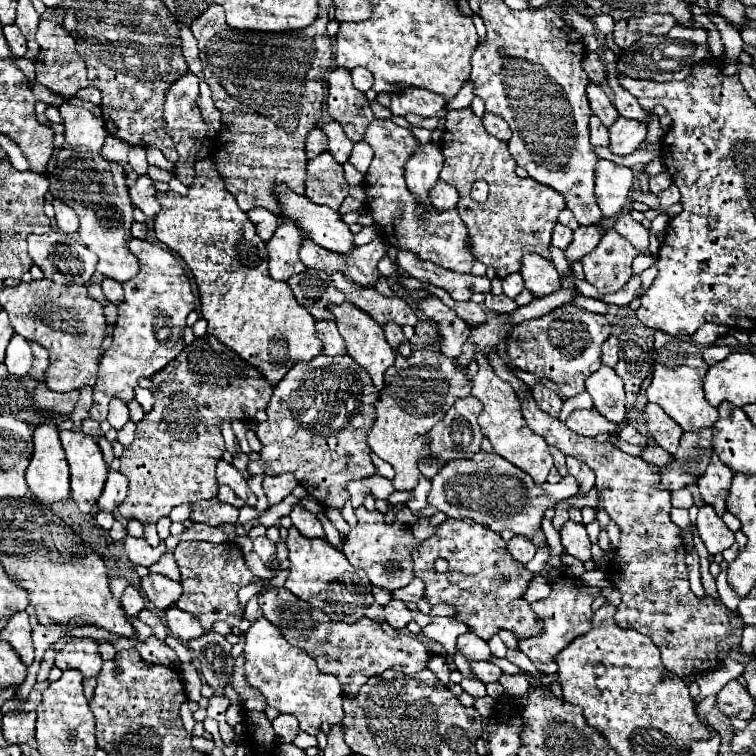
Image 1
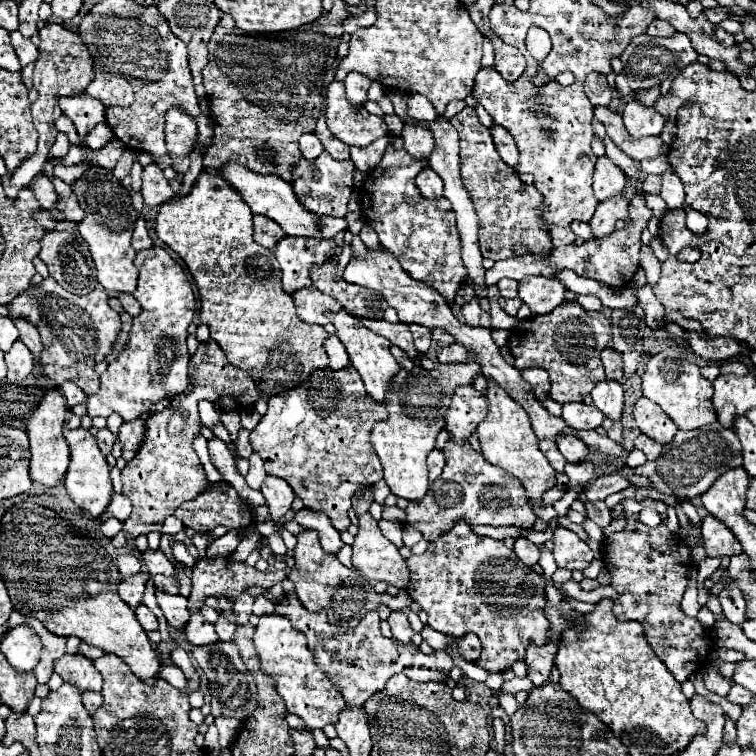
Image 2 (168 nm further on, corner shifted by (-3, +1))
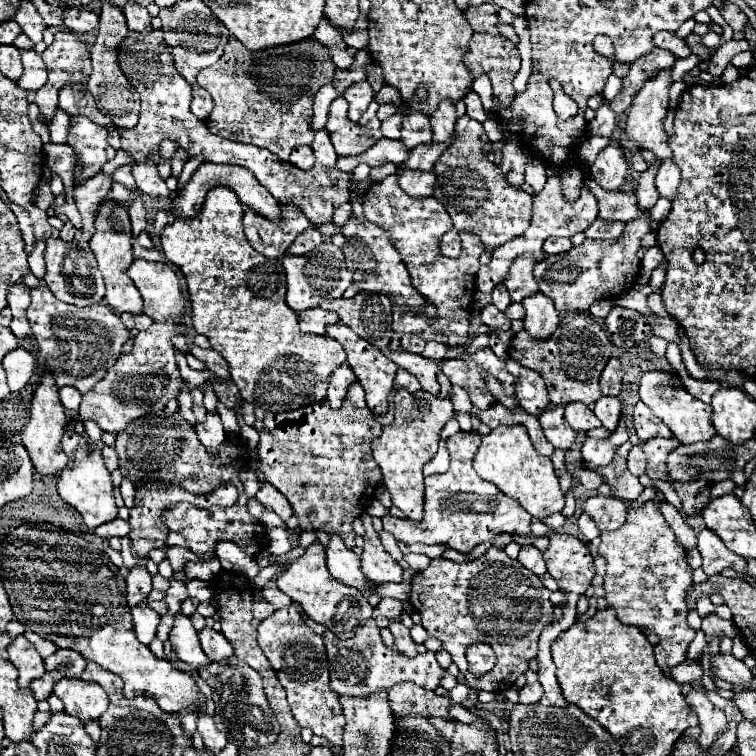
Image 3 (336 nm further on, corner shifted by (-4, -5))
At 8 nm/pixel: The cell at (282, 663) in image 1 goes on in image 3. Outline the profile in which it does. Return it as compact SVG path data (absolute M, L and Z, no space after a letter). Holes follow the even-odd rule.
M296 605L276 609L258 627L258 643L268 657L280 685L288 693L288 705L300 727L312 729L314 735L324 737L332 745L334 755L342 755L342 731L344 715L338 703L338 693L328 685L328 657L324 649L324 639L316 635L302 619Z

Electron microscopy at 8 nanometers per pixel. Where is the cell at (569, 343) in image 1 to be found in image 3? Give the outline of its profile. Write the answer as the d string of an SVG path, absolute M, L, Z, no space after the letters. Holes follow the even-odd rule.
M566 313L548 341L534 343L534 339L526 331L516 333L508 355L522 367L534 369L542 375L552 403L566 405L580 401L590 405L600 397L598 379L608 363L608 357L612 357L612 343L600 323L596 323L588 313Z

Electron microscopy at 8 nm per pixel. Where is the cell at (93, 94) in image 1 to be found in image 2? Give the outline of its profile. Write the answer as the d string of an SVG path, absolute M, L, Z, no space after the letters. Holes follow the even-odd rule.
M96 65L95 79L85 89L87 95L99 99L105 107L109 105L121 105L127 107L133 103L133 89L127 79L123 79L117 73L109 73L102 65Z

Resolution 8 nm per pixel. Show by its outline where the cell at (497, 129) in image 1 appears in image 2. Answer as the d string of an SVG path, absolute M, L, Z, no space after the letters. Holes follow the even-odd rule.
M493 125L491 127L491 135L493 135L493 141L495 141L495 147L501 155L503 161L507 161L507 165L515 167L517 165L517 147L515 147L515 141L511 137L511 133L505 129L505 127L499 127L499 125Z

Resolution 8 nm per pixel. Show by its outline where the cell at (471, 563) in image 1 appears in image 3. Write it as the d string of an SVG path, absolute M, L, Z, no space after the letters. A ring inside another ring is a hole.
M490 547L476 561L466 563L452 563L440 557L432 559L424 571L414 575L410 603L420 613L422 627L452 655L466 685L476 691L492 693L510 689L518 675L528 669L528 661L536 657L538 637L554 613L550 591L542 585L538 575L526 571L518 559L510 559L496 547ZM472 643L486 643L498 655L496 667L480 679L468 671L464 655Z

